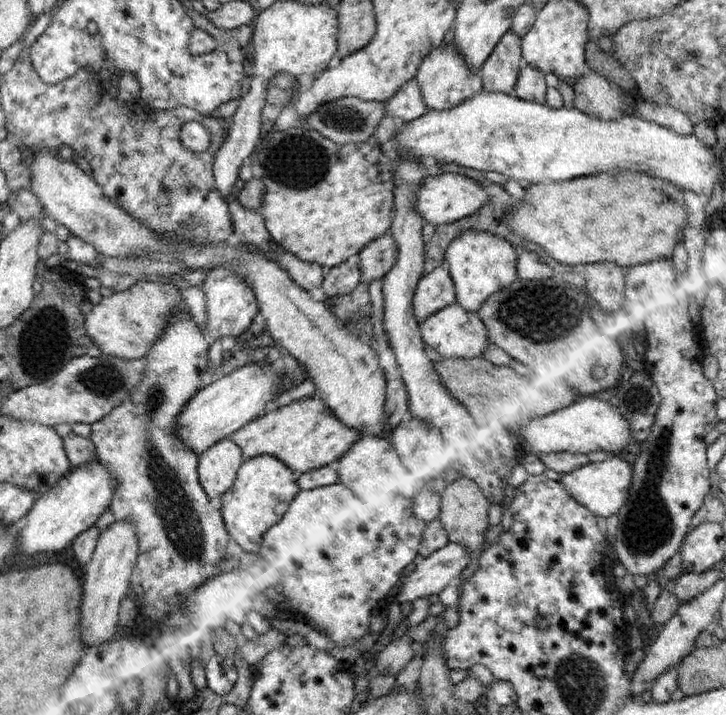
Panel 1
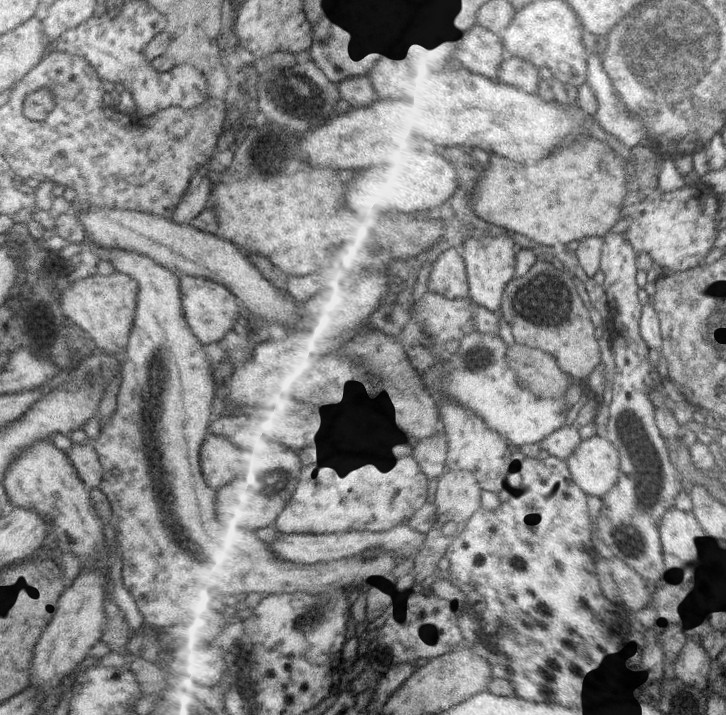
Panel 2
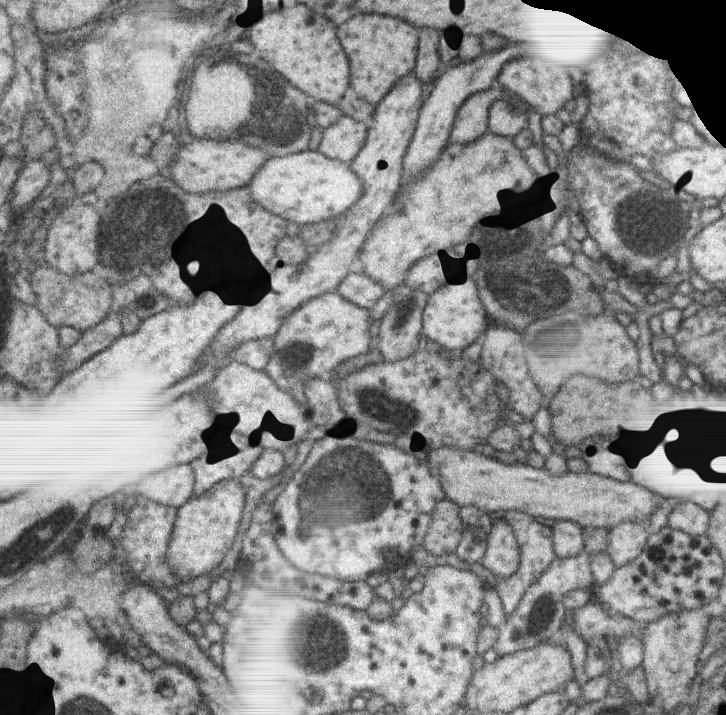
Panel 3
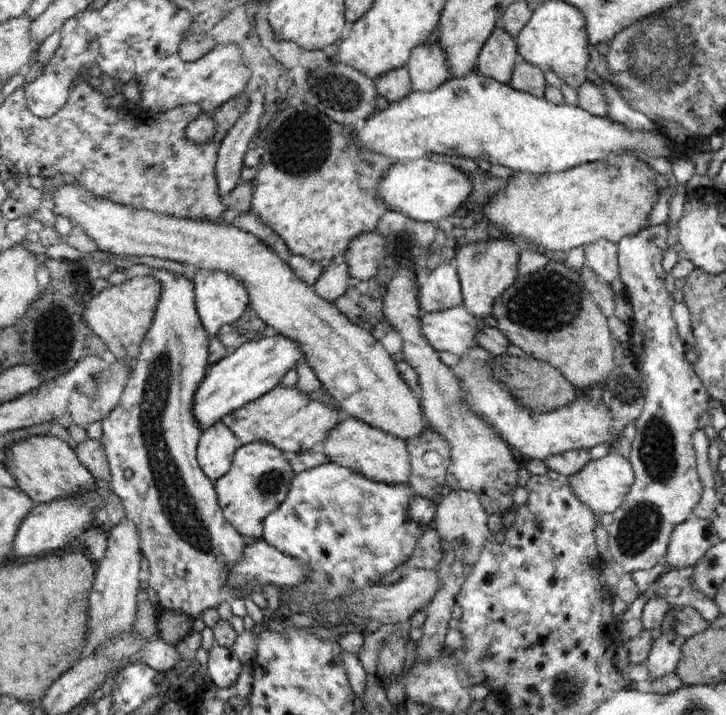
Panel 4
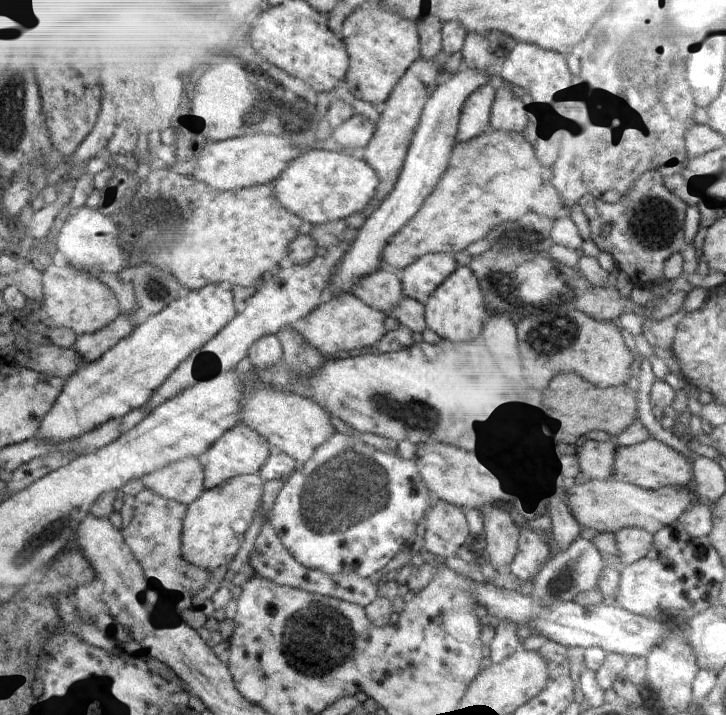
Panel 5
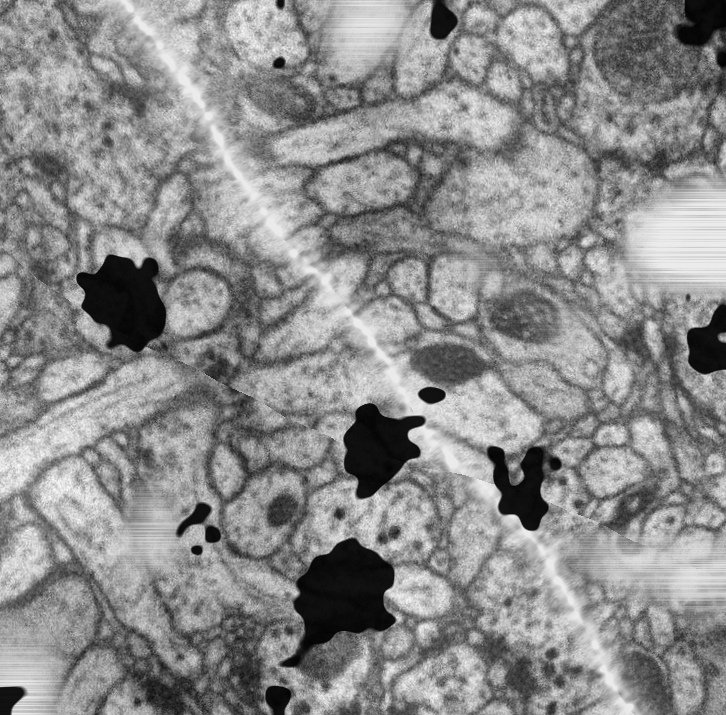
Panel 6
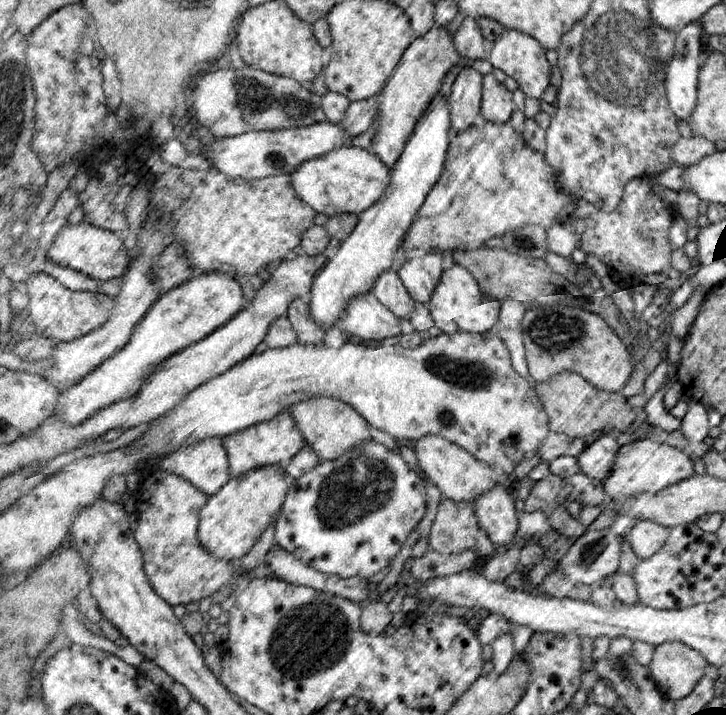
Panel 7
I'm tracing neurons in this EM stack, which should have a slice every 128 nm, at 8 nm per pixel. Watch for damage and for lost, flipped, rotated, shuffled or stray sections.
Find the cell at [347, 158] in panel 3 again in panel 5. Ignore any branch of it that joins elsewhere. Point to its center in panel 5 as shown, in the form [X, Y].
[358, 132]

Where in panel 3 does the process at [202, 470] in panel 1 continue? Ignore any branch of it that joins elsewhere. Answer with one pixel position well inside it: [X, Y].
[173, 487]

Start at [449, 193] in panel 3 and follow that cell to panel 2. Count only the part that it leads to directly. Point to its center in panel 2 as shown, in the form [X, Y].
[585, 191]

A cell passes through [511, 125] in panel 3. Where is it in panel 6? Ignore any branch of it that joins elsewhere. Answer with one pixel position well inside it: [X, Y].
[505, 82]

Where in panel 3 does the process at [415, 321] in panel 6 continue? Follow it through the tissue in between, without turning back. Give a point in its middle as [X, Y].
[330, 329]

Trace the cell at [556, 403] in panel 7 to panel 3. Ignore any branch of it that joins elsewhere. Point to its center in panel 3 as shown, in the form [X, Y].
[585, 408]

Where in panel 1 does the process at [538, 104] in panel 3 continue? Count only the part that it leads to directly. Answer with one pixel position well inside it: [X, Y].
[558, 41]

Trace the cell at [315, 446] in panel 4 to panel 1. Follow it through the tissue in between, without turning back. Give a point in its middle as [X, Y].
[302, 433]

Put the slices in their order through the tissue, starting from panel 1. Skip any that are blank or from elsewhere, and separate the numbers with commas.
1, 4, 2, 6, 7, 5, 3

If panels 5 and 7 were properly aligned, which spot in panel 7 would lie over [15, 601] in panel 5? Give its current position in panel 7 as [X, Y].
[10, 596]

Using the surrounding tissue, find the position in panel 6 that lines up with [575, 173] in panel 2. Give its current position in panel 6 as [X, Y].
[560, 177]

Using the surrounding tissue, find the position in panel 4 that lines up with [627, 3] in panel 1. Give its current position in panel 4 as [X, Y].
[636, 12]

